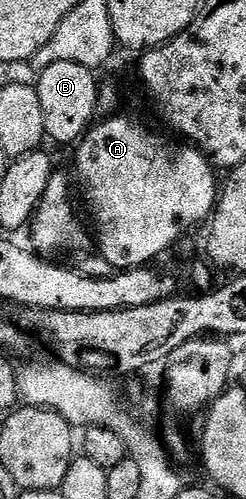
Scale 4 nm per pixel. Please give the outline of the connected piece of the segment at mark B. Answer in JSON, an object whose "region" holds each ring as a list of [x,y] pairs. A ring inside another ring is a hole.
{"region":[[[59,62],[50,64],[50,68],[39,71],[38,80],[34,85],[38,92],[38,104],[42,104],[42,120],[44,132],[62,145],[71,147],[79,143],[93,125],[92,113],[97,113],[100,101],[100,86],[96,82],[97,75],[87,70],[82,64]],[[72,142],[72,143],[71,143]]]}

